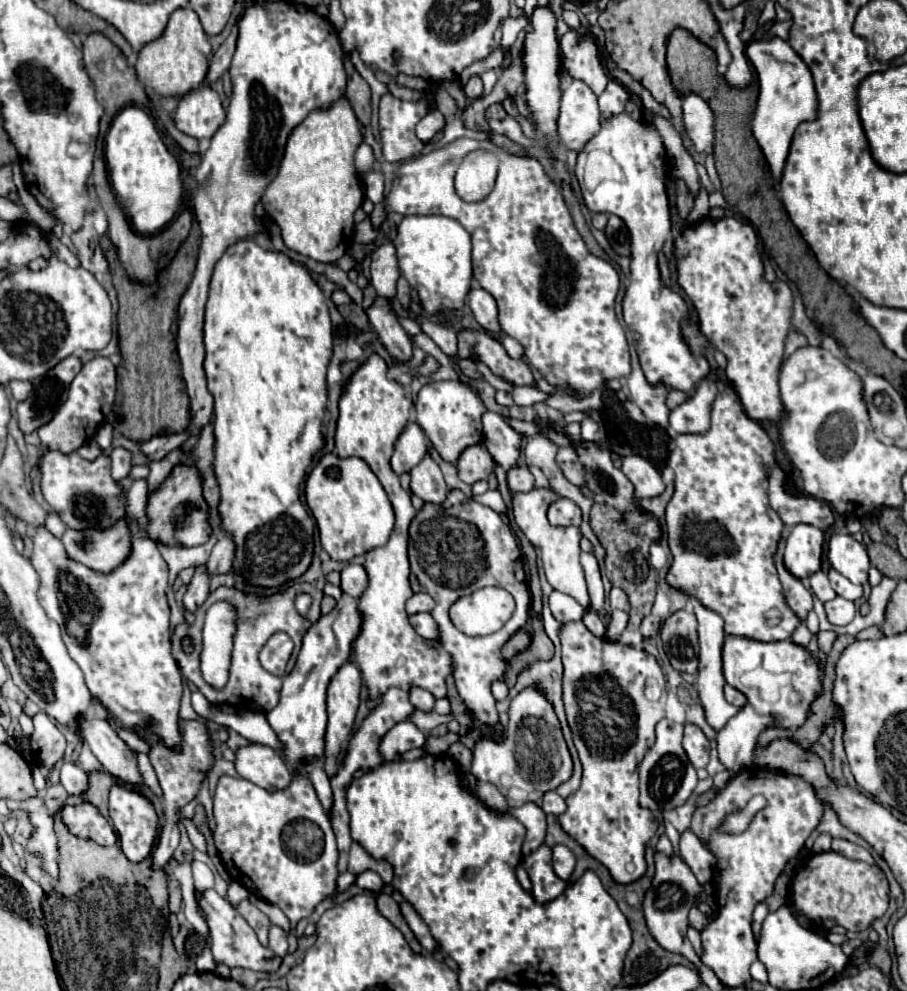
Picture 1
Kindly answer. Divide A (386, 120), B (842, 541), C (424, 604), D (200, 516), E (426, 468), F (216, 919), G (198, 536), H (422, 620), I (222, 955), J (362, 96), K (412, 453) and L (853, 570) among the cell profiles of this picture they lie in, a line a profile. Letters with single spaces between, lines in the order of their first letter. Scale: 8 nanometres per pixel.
A
B L
C
D G
E
F I
H
J
K

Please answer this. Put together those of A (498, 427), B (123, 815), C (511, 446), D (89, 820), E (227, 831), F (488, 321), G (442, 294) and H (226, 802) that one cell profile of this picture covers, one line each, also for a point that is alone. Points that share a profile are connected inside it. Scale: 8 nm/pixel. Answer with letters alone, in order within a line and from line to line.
A C
B
D
E H
F
G

